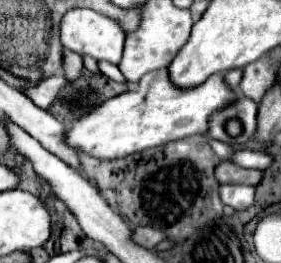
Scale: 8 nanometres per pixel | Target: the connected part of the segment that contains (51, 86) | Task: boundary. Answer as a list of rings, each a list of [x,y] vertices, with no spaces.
[[[53,75],[53,77],[47,77],[43,79],[41,83],[33,85],[33,87],[25,87],[21,89],[35,105],[47,109],[51,105],[51,101],[55,101],[55,97],[59,97],[59,89],[63,89],[63,81],[65,77],[59,77],[59,75]]]

